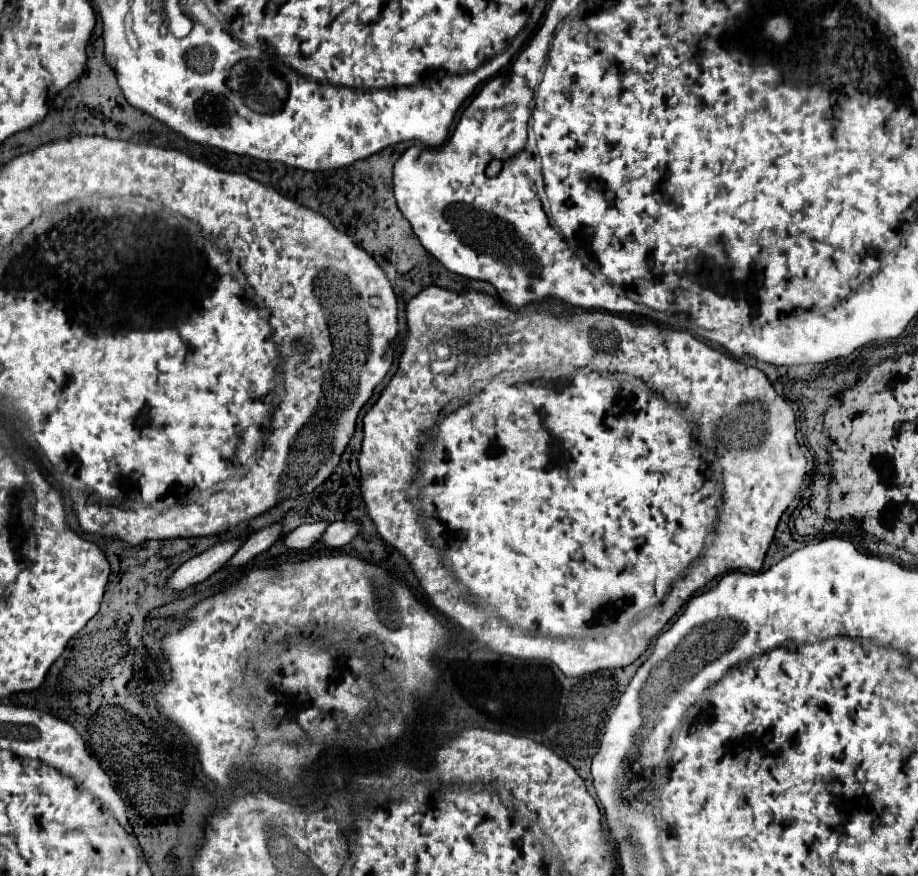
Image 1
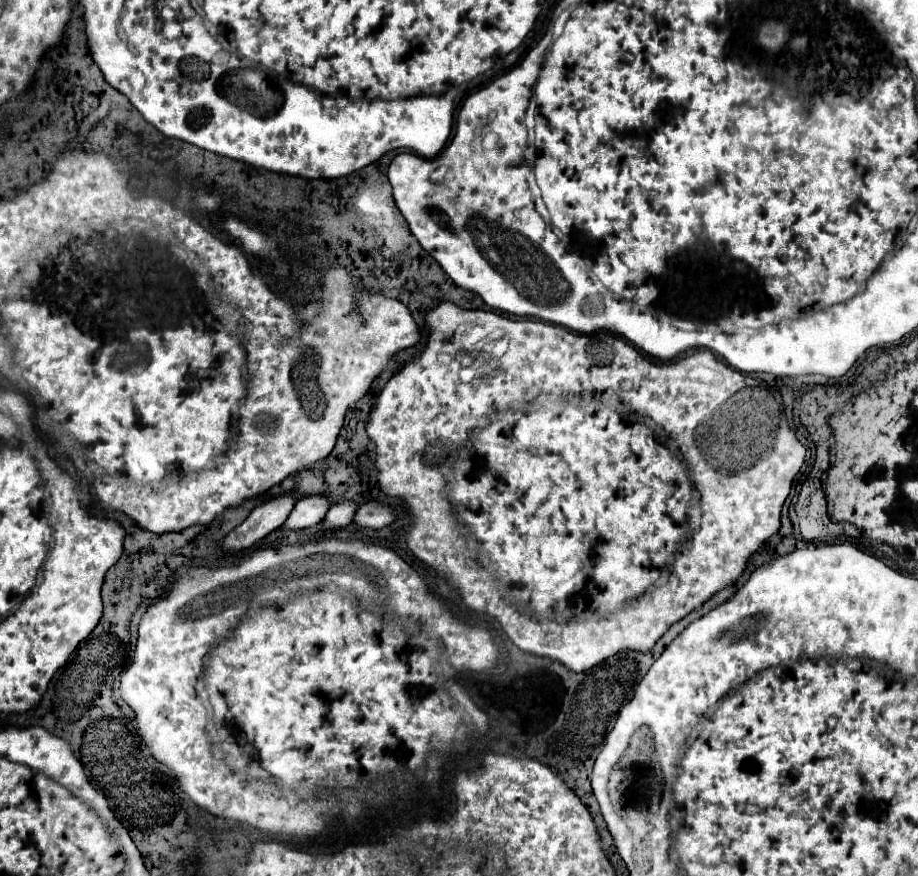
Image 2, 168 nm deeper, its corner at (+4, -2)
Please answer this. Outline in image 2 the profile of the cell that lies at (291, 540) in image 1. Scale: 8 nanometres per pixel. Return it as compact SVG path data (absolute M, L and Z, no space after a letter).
M342 501L342 503L336 503L332 505L332 509L328 511L324 523L328 529L336 529L336 527L346 527L354 515L356 515L356 509L358 509L358 503L354 501Z

